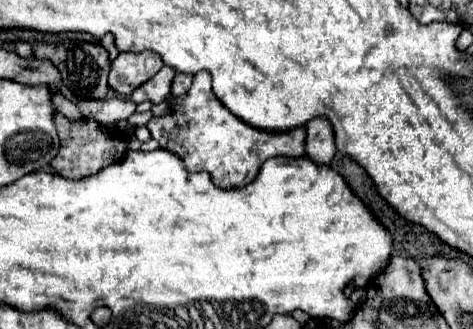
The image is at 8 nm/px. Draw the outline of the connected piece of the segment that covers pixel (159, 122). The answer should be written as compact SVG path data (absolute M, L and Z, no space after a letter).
M206 70L194 74L194 82L186 92L186 98L170 96L170 104L172 106L166 116L153 117L146 124L152 138L156 138L162 148L180 156L186 170L210 172L212 182L218 188L242 188L250 184L256 178L262 162L272 156L304 156L304 126L300 126L300 130L288 130L288 134L264 134L264 130L252 130L252 126L244 126L244 122L240 122L240 118L236 118L212 94L210 74Z

